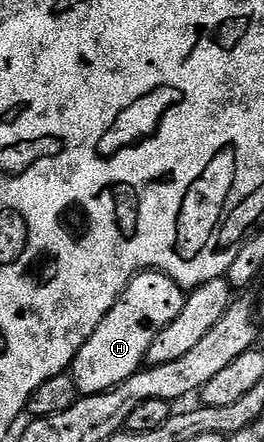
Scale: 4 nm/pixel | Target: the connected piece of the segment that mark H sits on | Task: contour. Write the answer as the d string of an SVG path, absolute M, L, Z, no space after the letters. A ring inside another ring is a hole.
M145 270L143 274L136 275L114 308L110 308L102 324L98 324L94 336L82 344L71 364L70 373L81 395L106 394L141 369L145 365L150 344L154 344L158 332L162 332L162 328L170 325L182 312L185 297L185 287L157 270Z

